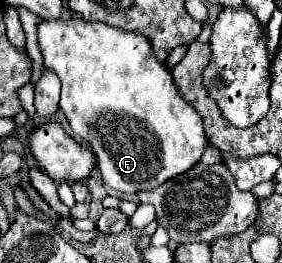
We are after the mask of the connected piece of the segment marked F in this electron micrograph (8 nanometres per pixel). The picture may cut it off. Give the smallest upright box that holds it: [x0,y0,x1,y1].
[37,19,207,195]

